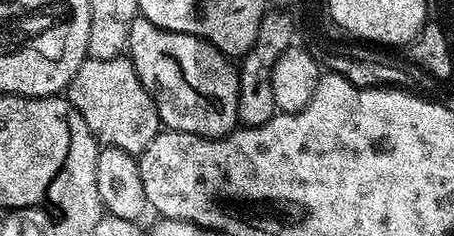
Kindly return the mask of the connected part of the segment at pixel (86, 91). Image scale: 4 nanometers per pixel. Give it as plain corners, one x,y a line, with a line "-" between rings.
128,55
106,60
87,58
69,83
67,99
83,114
83,122
87,122
87,130
91,130
98,145
127,150
135,157
151,146
163,128
155,102
143,82
139,82
139,74

